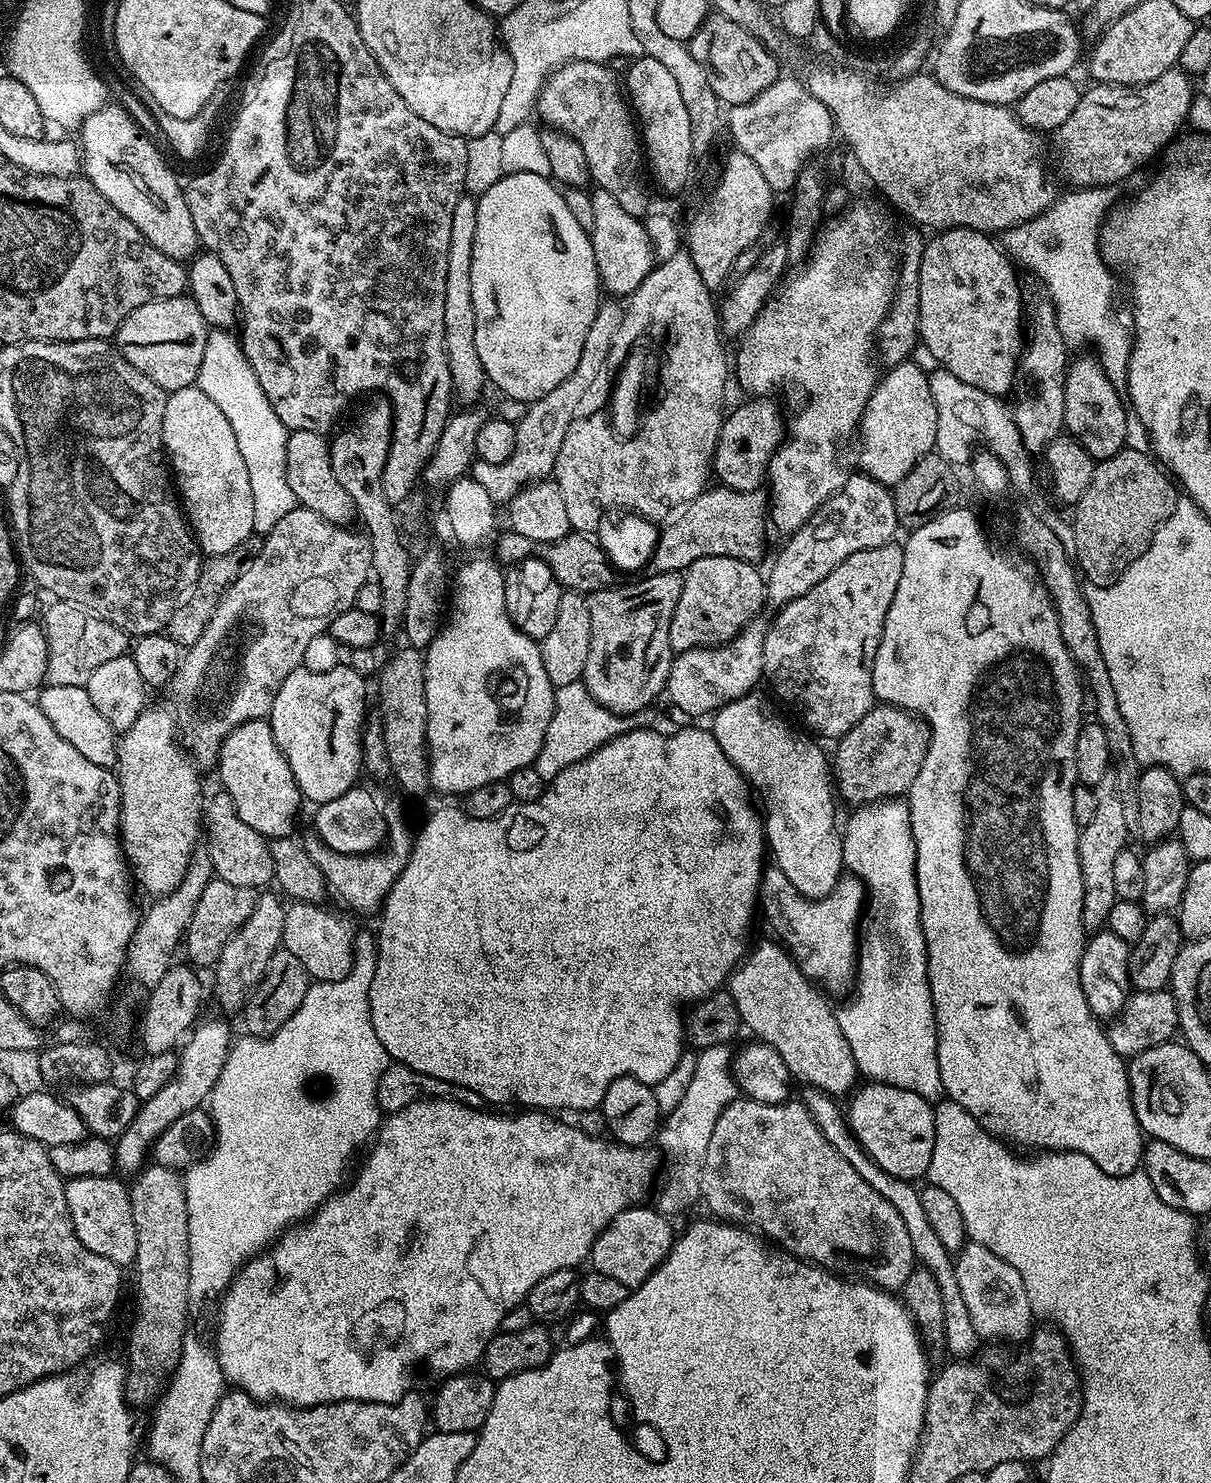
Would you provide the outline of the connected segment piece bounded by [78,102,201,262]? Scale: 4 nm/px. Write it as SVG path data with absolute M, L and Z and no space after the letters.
M105 103L93 116L86 118L78 129L83 175L98 190L98 194L102 194L102 198L106 198L106 202L110 202L110 206L114 206L118 214L130 218L130 222L134 222L134 226L138 226L138 230L142 230L144 237L154 246L158 246L162 254L181 262L191 261L197 255L201 243L198 230L194 230L194 218L190 218L185 189L168 169L168 164L160 157L159 150L140 133L135 118L126 109L112 103Z

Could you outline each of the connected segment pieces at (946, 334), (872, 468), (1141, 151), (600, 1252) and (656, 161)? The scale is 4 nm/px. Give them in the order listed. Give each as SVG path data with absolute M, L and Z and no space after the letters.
M946 228L933 236L936 237L923 245L920 254L919 339L954 378L962 378L962 382L970 382L970 386L978 386L978 390L986 390L992 396L1007 397L1014 388L1022 351L1022 317L1026 312L1016 277L1017 265L997 241L992 241L995 239L991 235L969 228Z
M909 358L901 364L893 364L888 373L879 377L876 388L868 399L866 410L860 419L858 444L860 440L860 468L863 475L874 478L879 484L894 486L916 465L923 456L928 455L936 446L938 434L938 406L934 406L934 398L930 398L930 382L928 372Z
M1179 66L1162 74L1162 78L1154 78L1154 82L1135 86L1093 83L1093 88L1089 92L1087 89L1078 106L1074 106L1074 114L1070 114L1070 118L1066 118L1066 122L1062 122L1062 126L1058 126L1050 136L1050 140L1056 143L1060 172L1072 183L1069 185L1076 190L1117 186L1127 176L1134 175L1151 156L1159 157L1177 139L1179 128L1185 127L1194 97L1191 83L1188 73Z
M633 1206L622 1210L598 1234L590 1253L590 1264L593 1269L606 1278L615 1278L629 1290L636 1288L668 1256L674 1243L673 1221L657 1212L655 1207Z
M641 55L633 59L628 68L626 96L631 111L638 121L642 133L642 148L646 153L646 164L651 179L664 192L680 192L688 184L688 175L692 172L692 139L690 138L690 113L682 102L676 80L655 58Z

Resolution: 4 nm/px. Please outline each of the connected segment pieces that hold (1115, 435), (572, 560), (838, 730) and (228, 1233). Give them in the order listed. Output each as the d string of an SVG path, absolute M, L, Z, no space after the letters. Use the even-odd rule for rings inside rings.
M1095 355L1080 356L1068 365L1064 383L1064 428L1099 462L1114 458L1126 447L1126 422L1130 412L1125 397L1106 378L1099 359ZM1125 408L1125 409L1124 409Z
M504 530L495 537L496 553L494 556L504 566L515 566L522 560L543 558L546 566L550 566L554 578L560 583L561 589L585 594L599 592L601 588L607 588L613 583L614 568L600 545L592 540L588 541L588 538L585 533L572 530L552 544L543 544L534 542L530 538L522 538L522 534L517 532Z
M896 542L874 546L866 550L858 550L858 554L850 554L842 563L834 566L834 570L830 570L830 574L826 574L826 578L822 578L822 582L818 582L818 586L806 590L806 594L802 594L798 598L791 600L789 604L783 605L777 611L780 613L773 620L770 620L768 633L764 639L764 649L762 650L762 662L764 663L763 679L766 681L766 684L768 680L769 686L776 691L778 699L785 700L804 719L804 724L809 728L809 730L807 729L809 733L817 732L817 734L812 734L815 734L817 737L825 736L831 742L836 742L846 735L848 731L853 730L854 726L858 726L858 722L861 722L862 718L866 717L867 712L877 703L874 686L872 685L874 658L878 654L878 646L882 638L886 614L894 602L894 590L898 590L898 578L902 578L903 561L904 549Z
M357 931L353 935L352 963L350 974L338 982L317 980L309 983L306 998L302 998L302 1006L298 1006L295 1014L273 1036L237 1039L229 1047L228 1057L222 1066L222 1074L218 1074L218 1082L210 1097L210 1105L212 1104L210 1115L212 1124L216 1127L216 1139L208 1155L197 1164L191 1164L182 1176L186 1194L186 1214L188 1215L188 1241L190 1242L190 1298L193 1302L204 1300L207 1296L217 1295L216 1297L219 1297L227 1292L232 1279L244 1267L249 1258L263 1252L265 1248L279 1240L290 1226L299 1225L307 1220L328 1197L341 1191L342 1185L349 1175L348 1163L351 1162L352 1155L360 1147L363 1149L375 1137L382 1123L382 1113L380 1104L376 1100L376 1091L382 1074L388 1068L390 1057L386 1046L382 1046L382 1042L378 1042L378 1034L374 1034L374 1026L370 1018L368 995L370 994L370 982L374 982L374 970L376 969L376 938L371 931L369 933Z

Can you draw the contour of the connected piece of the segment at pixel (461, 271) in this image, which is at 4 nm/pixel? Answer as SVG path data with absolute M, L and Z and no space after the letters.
M471 195L460 197L454 206L454 218L450 221L450 251L446 253L446 318L444 319L444 349L448 355L452 391L461 405L472 406L486 388L484 367L478 358L478 346L474 346L474 294L470 294L470 262L474 258L474 230L478 230L476 200Z

